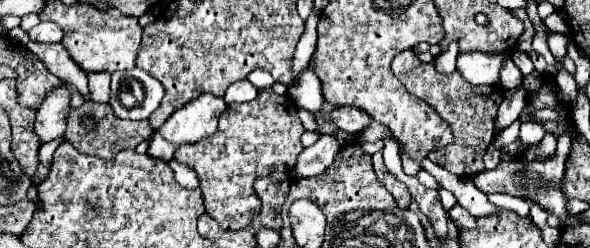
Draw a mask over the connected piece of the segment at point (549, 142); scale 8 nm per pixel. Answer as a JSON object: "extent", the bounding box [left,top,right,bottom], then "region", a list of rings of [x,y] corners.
{"extent":[526,132,556,160],"region":[[[546,132],[546,136],[542,138],[540,146],[534,150],[534,154],[528,154],[526,160],[536,160],[536,158],[546,158],[552,156],[556,150],[556,136],[552,132]]]}

